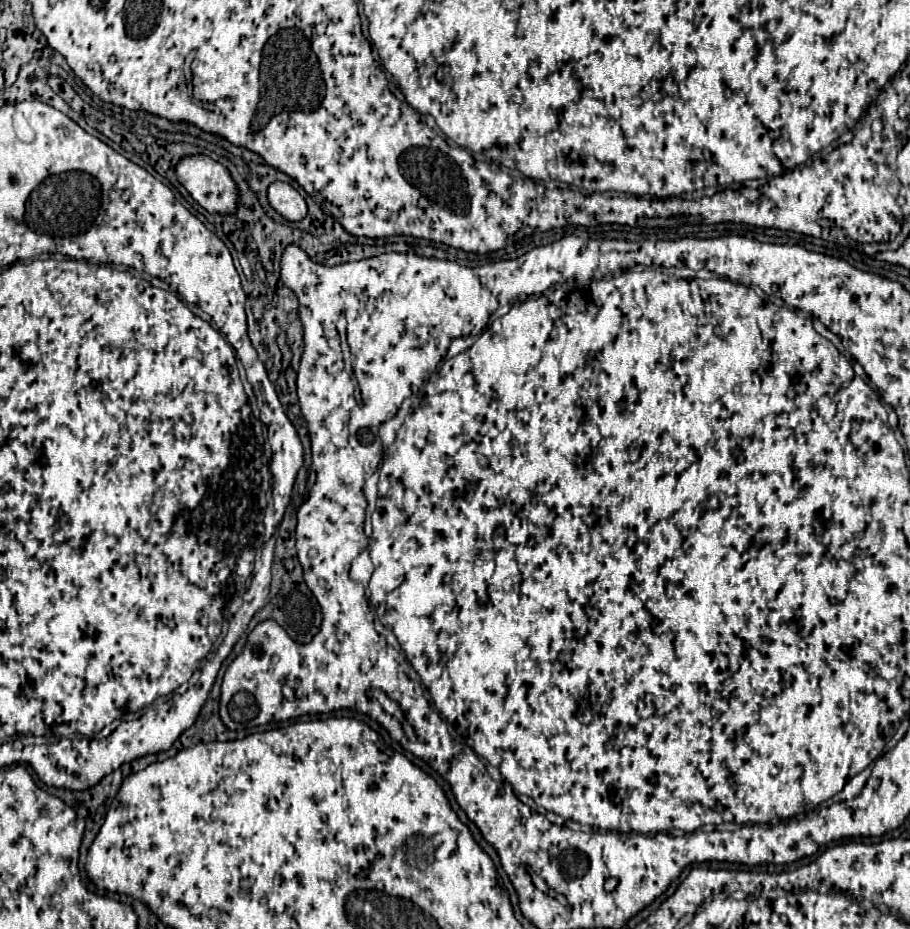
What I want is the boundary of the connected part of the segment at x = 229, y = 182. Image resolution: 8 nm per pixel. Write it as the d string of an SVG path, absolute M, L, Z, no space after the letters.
M197 153L197 155L185 155L177 165L175 165L175 175L179 183L189 191L189 195L209 213L221 213L221 215L233 215L237 211L239 203L239 189L237 183L233 181L231 173L227 171L225 165L219 161L211 159L209 155Z

